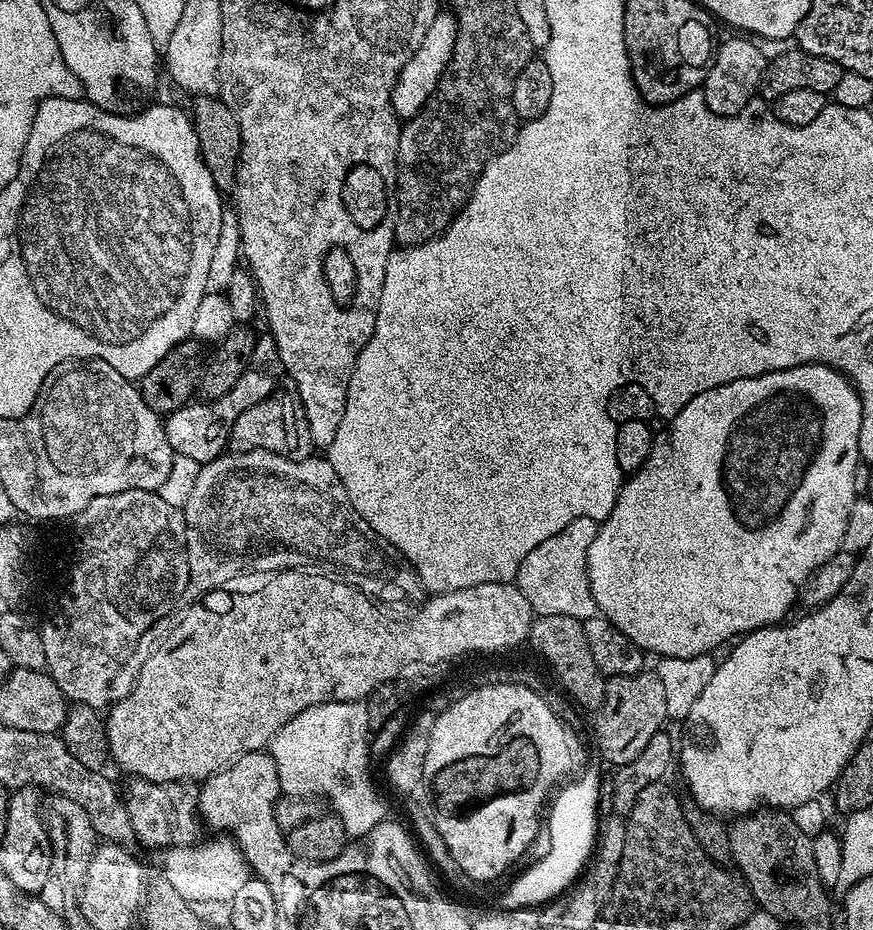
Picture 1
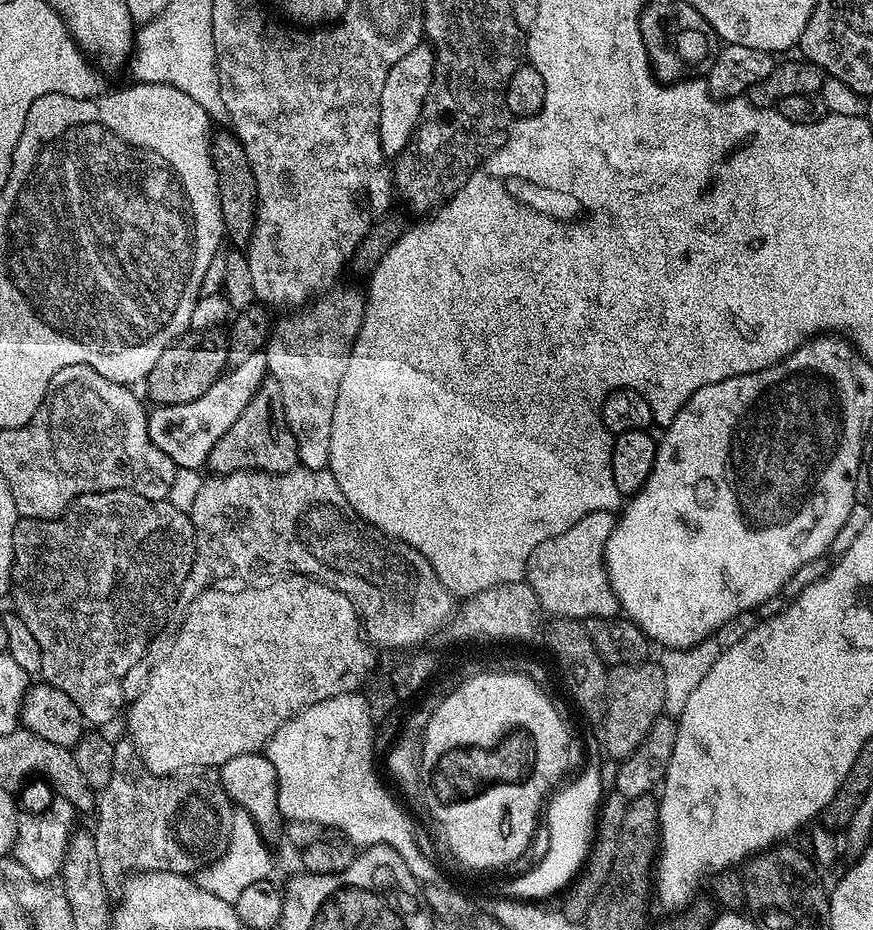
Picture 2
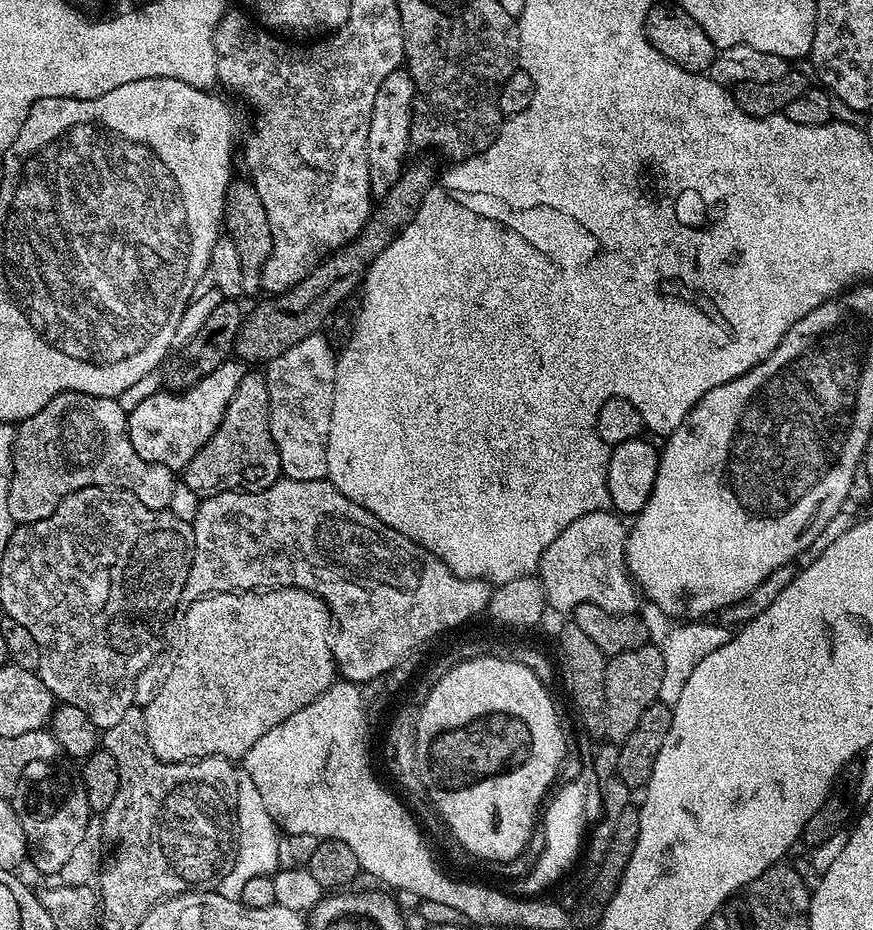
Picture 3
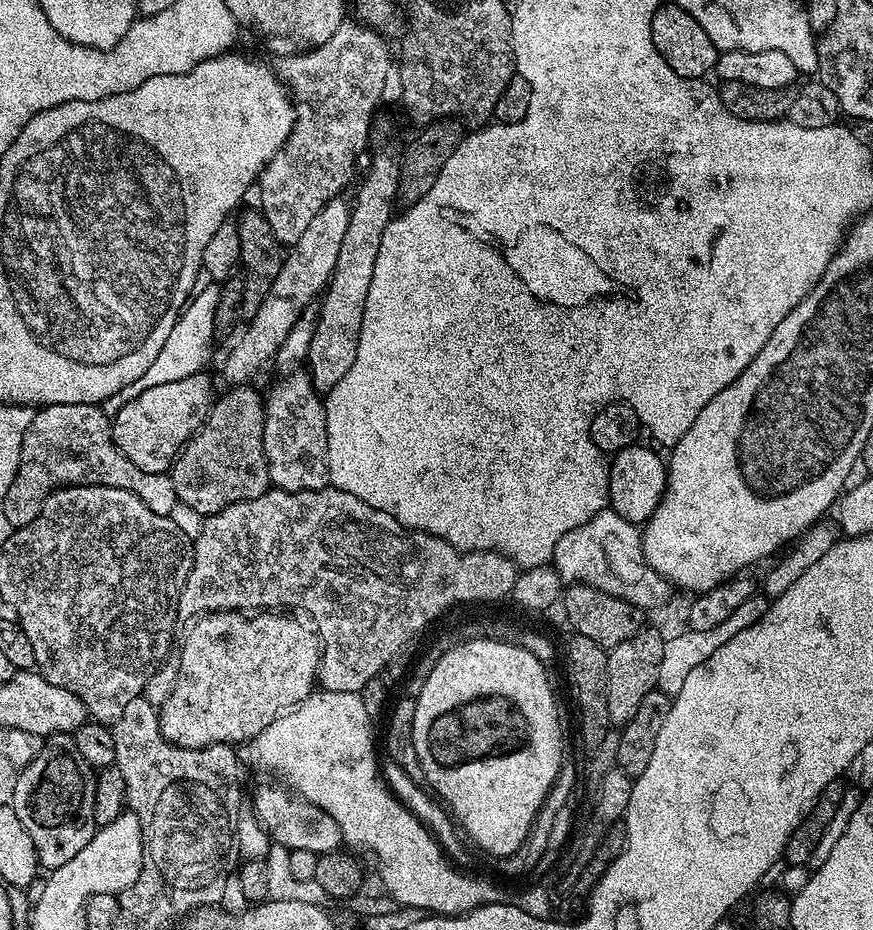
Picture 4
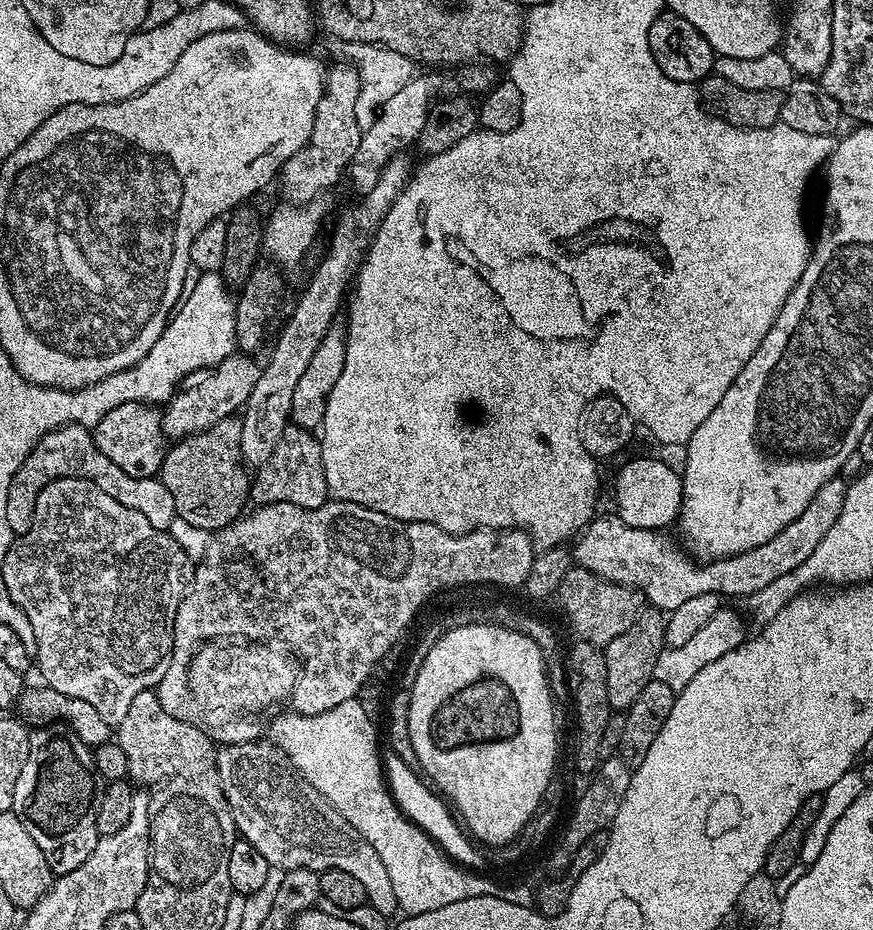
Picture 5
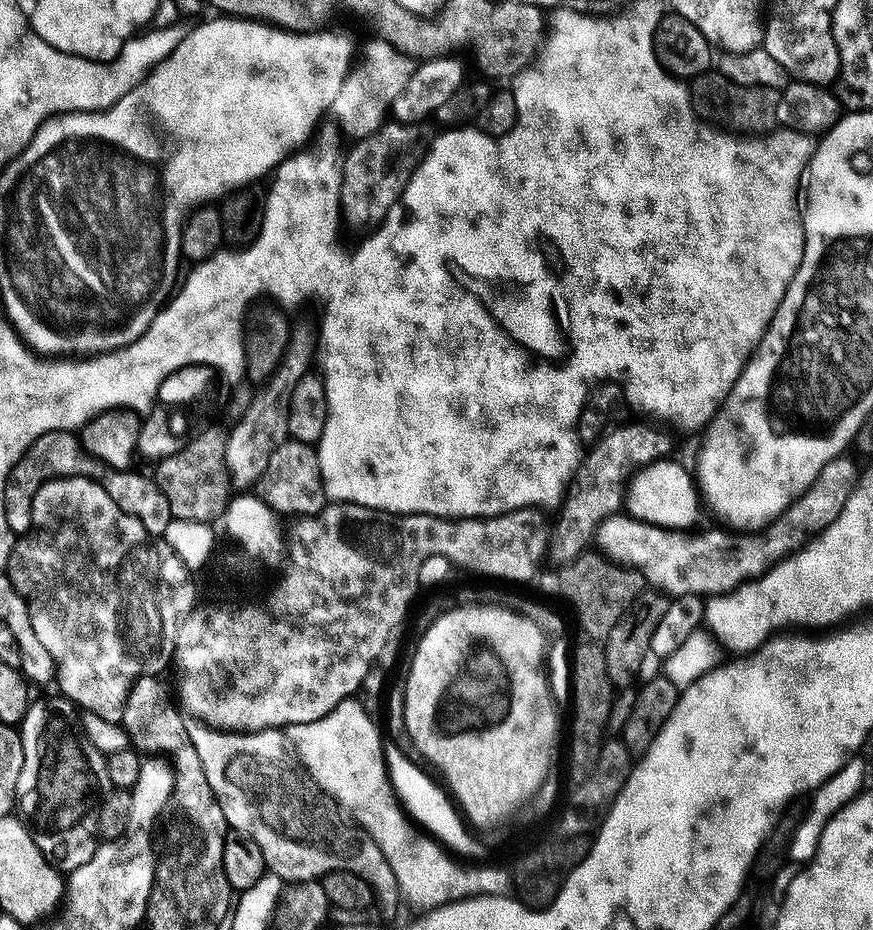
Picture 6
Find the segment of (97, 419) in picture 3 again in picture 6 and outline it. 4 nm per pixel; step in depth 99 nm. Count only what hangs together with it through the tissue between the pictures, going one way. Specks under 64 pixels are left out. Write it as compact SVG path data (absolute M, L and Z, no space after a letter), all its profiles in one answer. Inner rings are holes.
M51 432L50 434L42 434L42 438L38 438L34 443L29 446L26 450L26 454L22 454L22 458L18 463L14 466L14 470L10 470L10 478L6 482L6 490L2 494L2 507L6 510L6 522L10 526L10 530L12 531L13 537L19 538L24 535L24 533L28 532L32 528L32 507L34 506L34 494L38 494L38 490L46 483L51 480L65 480L66 478L70 478L71 476L86 476L89 477L101 484L101 486L106 490L106 494L110 494L110 498L115 502L115 504L122 509L126 514L130 514L134 518L138 518L144 527L145 531L148 532L149 537L152 538L160 538L163 537L164 531L166 530L166 526L171 520L174 519L172 515L172 511L170 510L168 503L166 502L166 498L160 493L159 488L156 487L155 483L151 479L148 480L146 477L142 476L128 476L132 474L125 474L123 471L117 470L115 468L110 468L106 464L100 463L99 460L93 458L89 453L85 452L83 448L80 446L79 439L72 432Z

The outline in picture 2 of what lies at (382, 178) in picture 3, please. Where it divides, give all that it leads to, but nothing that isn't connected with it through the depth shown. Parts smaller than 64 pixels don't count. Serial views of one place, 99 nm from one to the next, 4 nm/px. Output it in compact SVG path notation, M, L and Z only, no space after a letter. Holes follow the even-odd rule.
M421 42L391 67L383 83L381 110L378 111L378 134L385 157L399 156L406 142L410 142L412 132L420 121L426 94L430 90L435 57L435 51L427 43Z

